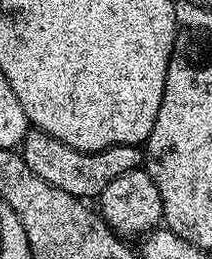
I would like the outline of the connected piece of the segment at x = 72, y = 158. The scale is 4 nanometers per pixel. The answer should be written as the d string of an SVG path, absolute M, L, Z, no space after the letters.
M36 128L27 131L25 139L21 141L19 153L40 179L82 200L100 199L103 188L107 188L111 180L123 176L123 172L139 170L143 166L141 146L119 144L99 152L79 152L71 148L71 144L63 144L63 140L55 140L55 136Z

